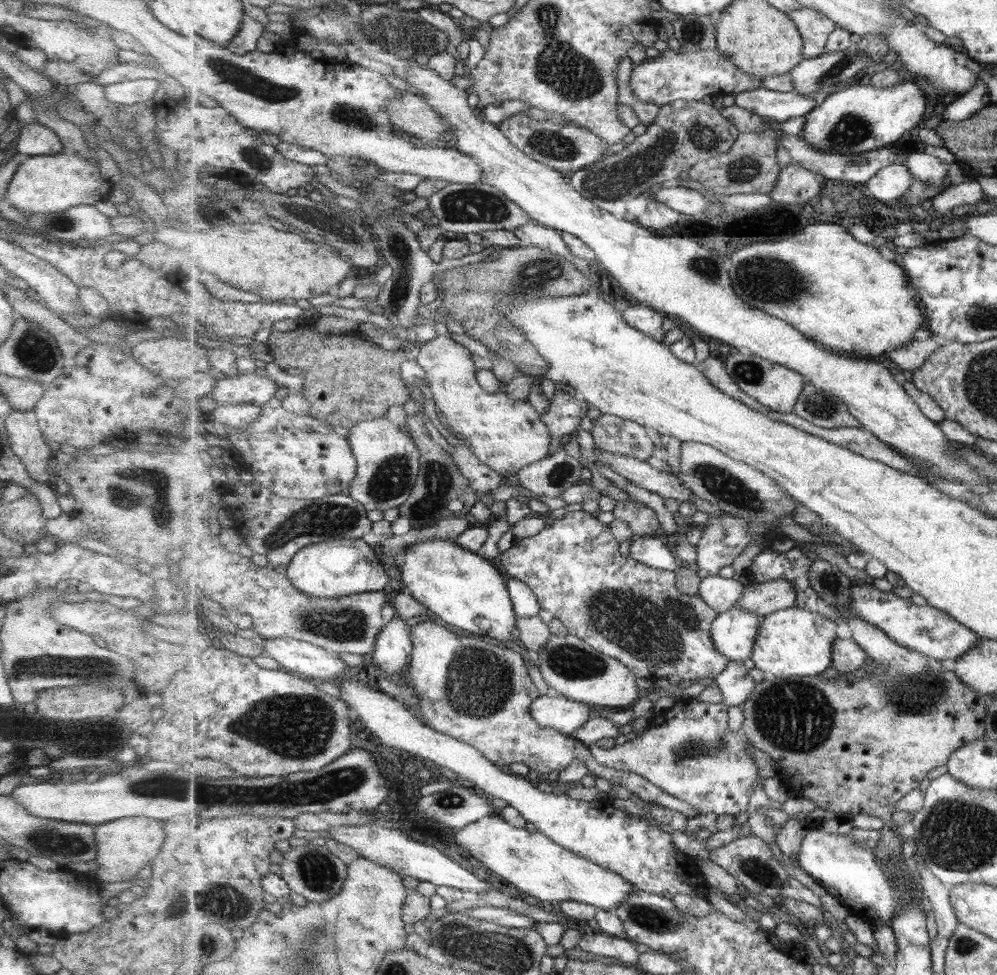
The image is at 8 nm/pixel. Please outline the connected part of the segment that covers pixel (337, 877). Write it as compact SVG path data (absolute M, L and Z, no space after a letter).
M315 840L307 846L289 847L282 855L281 878L288 881L292 893L301 895L307 903L325 903L343 890L348 879L348 864L331 852L325 842Z

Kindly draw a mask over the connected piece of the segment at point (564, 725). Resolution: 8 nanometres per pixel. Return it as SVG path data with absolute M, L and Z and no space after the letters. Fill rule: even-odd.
M541 695L532 704L533 718L541 725L555 728L565 735L577 732L590 718L589 704L563 696Z

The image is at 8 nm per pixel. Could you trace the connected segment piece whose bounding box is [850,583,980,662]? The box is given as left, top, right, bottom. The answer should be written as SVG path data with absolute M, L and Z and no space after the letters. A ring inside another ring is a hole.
M873 583L853 584L850 600L852 614L884 630L895 642L941 662L967 655L980 642L980 635L955 620L948 612L942 612L940 608L929 604L917 606L910 598L901 598L892 591L879 590Z

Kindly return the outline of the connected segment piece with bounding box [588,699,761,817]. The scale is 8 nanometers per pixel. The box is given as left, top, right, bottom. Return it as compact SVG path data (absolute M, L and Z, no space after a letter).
M690 699L690 700L679 700L679 703L675 702L673 708L663 709L663 712L654 713L649 718L649 725L647 730L639 736L630 736L629 739L621 744L614 746L613 748L603 748L597 743L591 744L589 751L595 756L596 760L607 766L607 768L613 768L614 770L626 771L643 776L645 779L651 781L653 785L656 785L661 791L667 792L671 796L678 797L679 799L685 801L687 804L693 805L697 809L697 812L701 814L709 814L709 812L714 812L715 815L732 815L735 817L735 814L747 810L749 802L751 802L751 794L753 794L753 787L755 785L761 785L761 776L759 776L759 768L755 764L755 760L751 757L751 754L747 752L747 746L750 746L749 740L742 733L741 730L731 731L729 730L729 705L726 705L724 702L719 704L711 704L708 702L700 701L699 699Z

